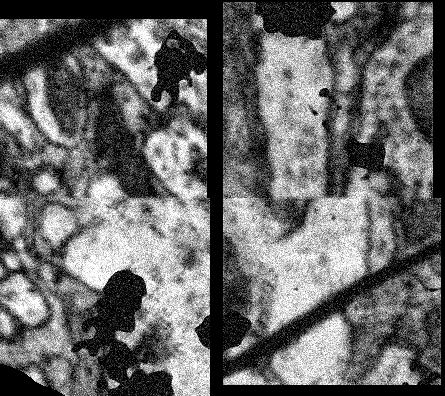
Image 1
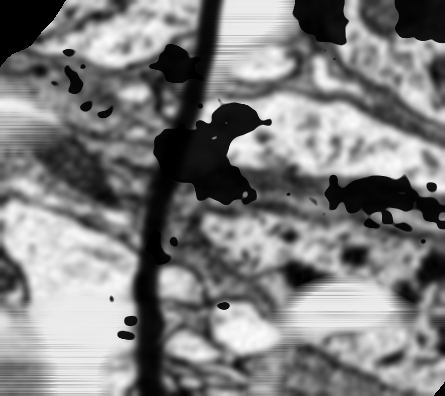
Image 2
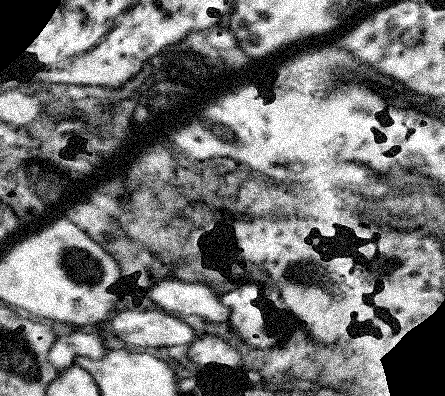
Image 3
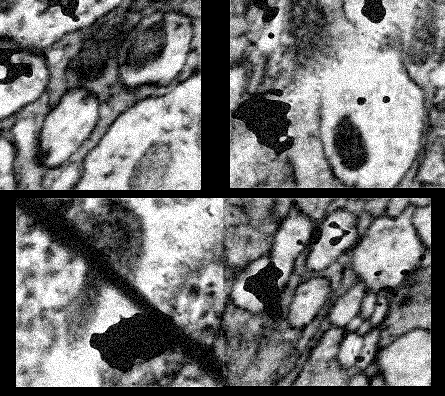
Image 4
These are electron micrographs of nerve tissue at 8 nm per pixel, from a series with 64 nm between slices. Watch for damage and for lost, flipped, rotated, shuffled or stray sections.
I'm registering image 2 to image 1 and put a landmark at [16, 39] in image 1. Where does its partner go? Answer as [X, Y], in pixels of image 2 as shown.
[77, 114]

